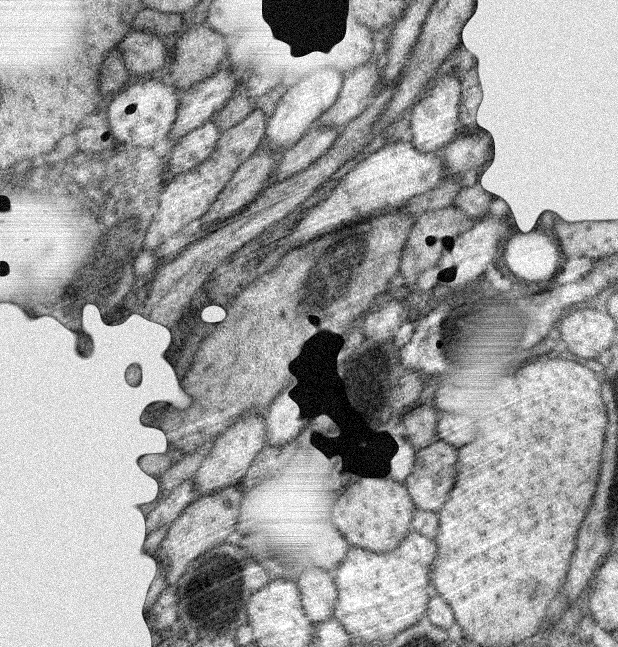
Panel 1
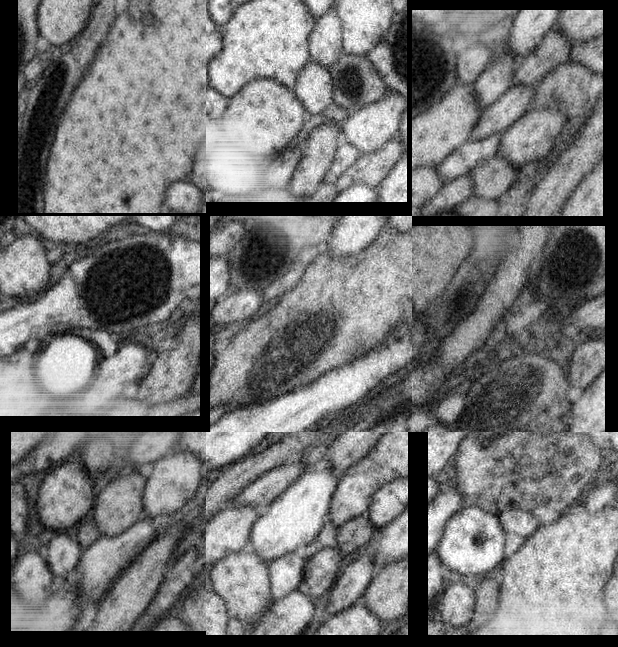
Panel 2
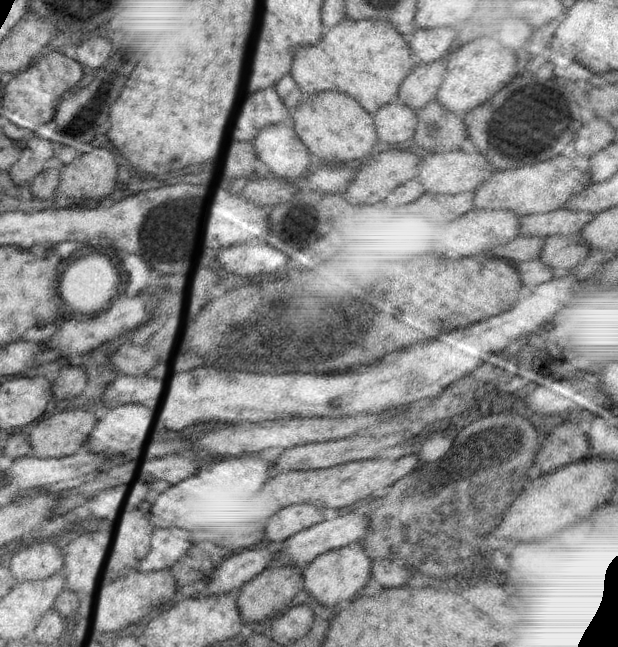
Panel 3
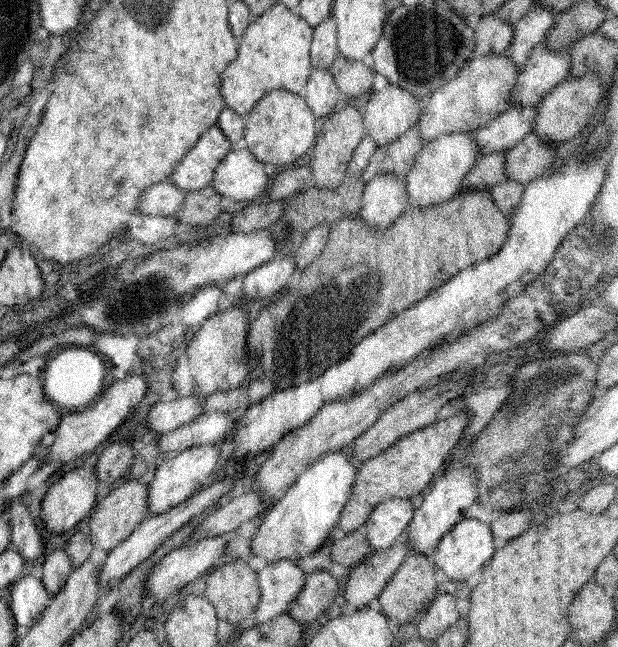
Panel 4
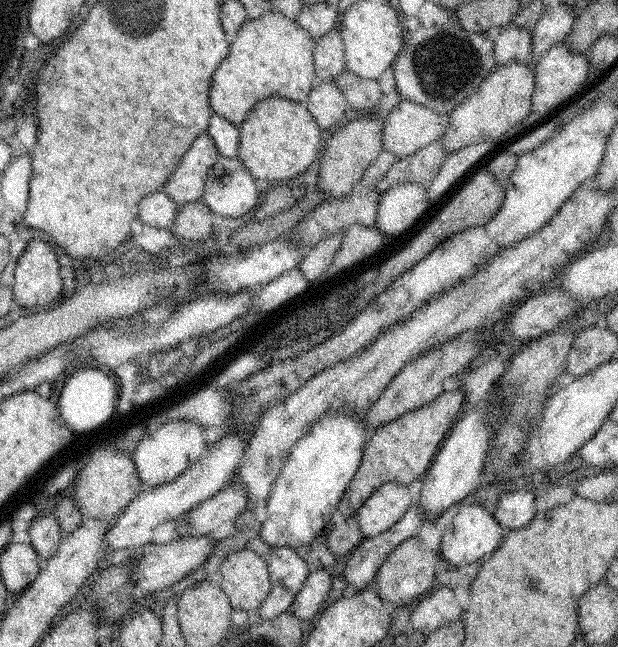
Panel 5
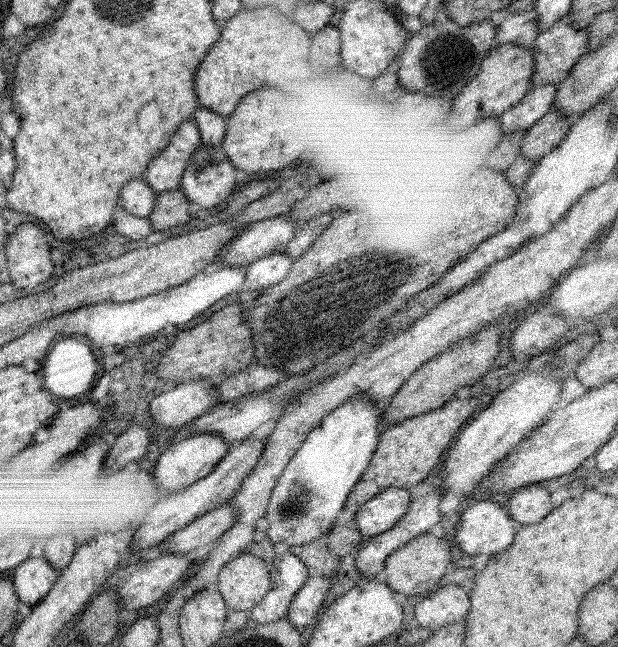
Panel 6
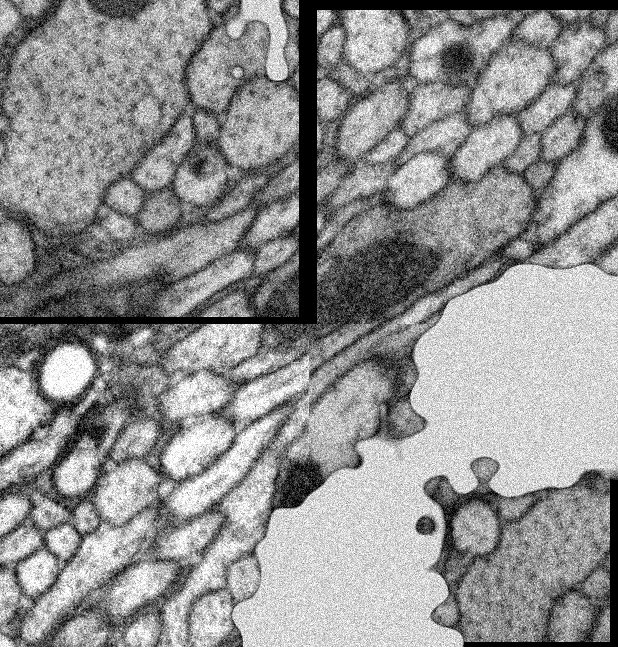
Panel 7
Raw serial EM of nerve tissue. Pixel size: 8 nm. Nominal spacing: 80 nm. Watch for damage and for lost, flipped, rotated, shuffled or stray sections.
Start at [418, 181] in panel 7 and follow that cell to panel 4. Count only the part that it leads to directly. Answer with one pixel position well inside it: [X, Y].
[383, 200]

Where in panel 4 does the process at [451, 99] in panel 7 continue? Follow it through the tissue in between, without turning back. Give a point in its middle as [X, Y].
[387, 114]

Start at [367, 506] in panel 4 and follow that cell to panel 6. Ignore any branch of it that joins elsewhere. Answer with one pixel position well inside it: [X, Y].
[407, 451]

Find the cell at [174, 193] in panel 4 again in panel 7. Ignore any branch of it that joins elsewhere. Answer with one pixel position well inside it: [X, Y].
[124, 197]

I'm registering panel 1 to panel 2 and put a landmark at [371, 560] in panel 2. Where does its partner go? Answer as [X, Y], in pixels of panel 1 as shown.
[220, 89]

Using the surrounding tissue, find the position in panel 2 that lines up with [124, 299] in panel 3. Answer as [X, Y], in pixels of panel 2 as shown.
[103, 364]

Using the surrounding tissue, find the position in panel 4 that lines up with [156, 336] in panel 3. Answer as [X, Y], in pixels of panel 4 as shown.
[171, 393]

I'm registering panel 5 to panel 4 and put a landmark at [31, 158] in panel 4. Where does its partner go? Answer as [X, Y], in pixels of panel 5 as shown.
[39, 163]

